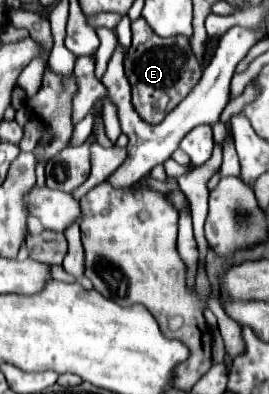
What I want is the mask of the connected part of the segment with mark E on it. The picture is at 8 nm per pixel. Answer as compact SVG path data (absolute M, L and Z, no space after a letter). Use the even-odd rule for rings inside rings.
M144 18L132 22L132 46L124 58L126 78L132 86L132 104L140 118L148 124L160 124L198 84L202 68L196 62L190 42L182 36L160 38L156 36ZM168 94L168 104L162 106L162 98Z

